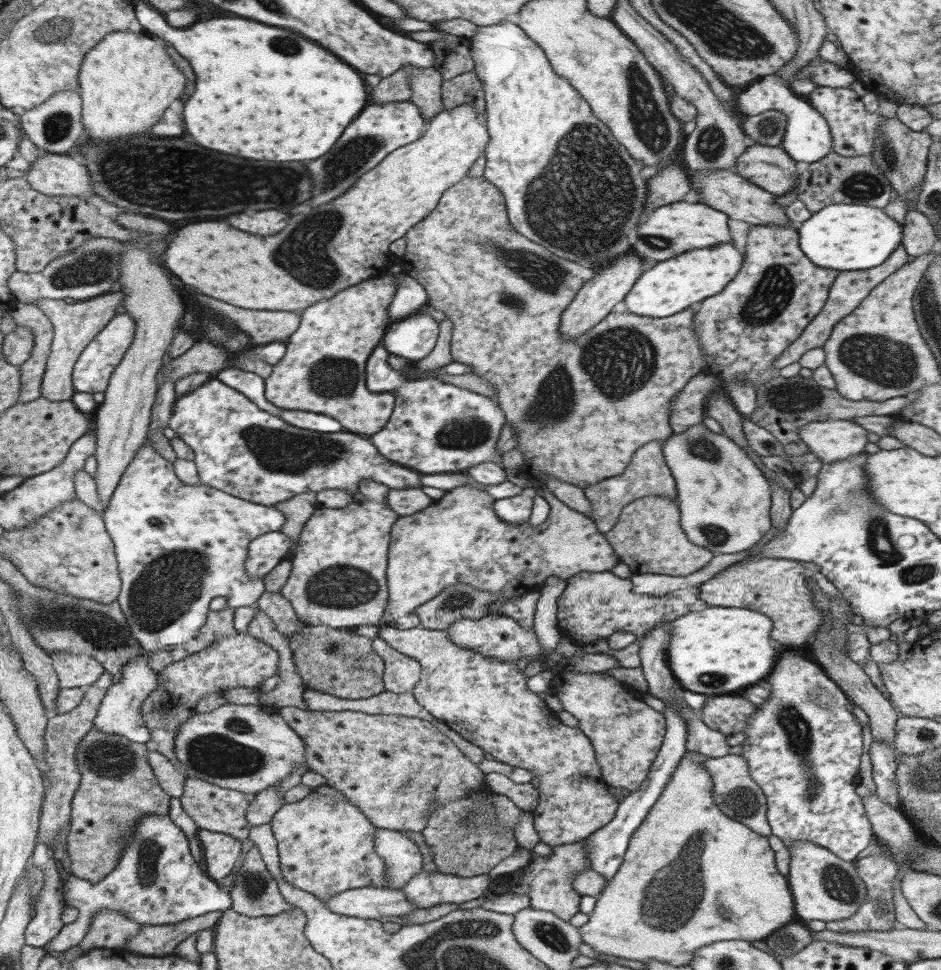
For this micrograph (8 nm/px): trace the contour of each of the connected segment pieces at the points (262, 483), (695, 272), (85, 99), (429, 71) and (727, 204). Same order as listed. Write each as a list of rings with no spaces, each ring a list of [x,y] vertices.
[[[213,377],[185,394],[176,395],[167,427],[171,428],[175,436],[183,440],[193,451],[193,462],[200,485],[215,487],[216,490],[221,490],[234,498],[257,505],[273,507],[297,494],[307,491],[317,494],[326,489],[336,489],[353,496],[358,492],[361,480],[382,484],[387,491],[417,488],[432,501],[438,500],[445,494],[445,491],[439,488],[423,487],[419,480],[421,478],[419,471],[387,460],[379,454],[369,439],[345,430],[336,433],[313,433],[296,429],[283,422],[283,419],[259,410],[254,402],[245,398],[239,391],[225,386]]]
[[[721,242],[709,248],[687,250],[668,260],[656,261],[656,264],[640,274],[623,297],[625,308],[631,314],[649,318],[663,318],[687,309],[689,304],[719,293],[733,280],[743,264],[743,256],[733,246],[733,242]]]
[[[142,30],[137,34],[133,32],[109,33],[84,54],[77,74],[77,91],[81,99],[81,123],[84,130],[82,139],[85,142],[141,134],[143,130],[147,130],[151,124],[155,124],[161,118],[169,102],[181,96],[185,78],[183,74],[179,74],[179,68],[175,68],[167,50],[164,39]]]
[[[411,65],[408,66],[406,76],[411,86],[408,101],[417,106],[422,122],[427,124],[435,114],[444,109],[440,93],[441,76],[432,67],[418,68]]]
[[[733,169],[688,171],[688,180],[689,186],[699,195],[697,202],[725,213],[733,220],[741,220],[757,226],[791,226],[793,228],[793,223],[785,215],[785,206],[777,203],[776,195],[745,180]]]

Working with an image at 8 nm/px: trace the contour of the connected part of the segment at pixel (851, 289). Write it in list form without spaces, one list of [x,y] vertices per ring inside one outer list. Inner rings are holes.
[[[899,242],[899,246],[889,254],[889,258],[879,264],[879,266],[874,266],[873,268],[868,268],[865,270],[851,270],[839,271],[839,274],[835,276],[832,281],[831,287],[827,292],[827,298],[822,306],[822,309],[815,314],[815,316],[805,325],[805,328],[801,331],[801,334],[785,349],[783,352],[779,353],[778,357],[775,357],[775,362],[773,364],[773,370],[776,372],[787,366],[792,362],[798,361],[801,355],[805,351],[811,348],[822,347],[823,343],[827,340],[827,337],[831,334],[831,329],[837,321],[849,314],[861,299],[867,296],[867,293],[871,291],[879,282],[882,282],[884,278],[887,278],[889,274],[893,274],[895,270],[899,270],[900,266],[907,263],[907,253],[903,244]]]

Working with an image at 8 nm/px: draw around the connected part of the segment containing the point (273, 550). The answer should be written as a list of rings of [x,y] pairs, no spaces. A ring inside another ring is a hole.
[[[269,531],[251,539],[244,561],[247,576],[264,578],[275,565],[279,565],[284,559],[289,559],[290,551],[293,549],[294,552],[298,543],[294,544],[291,538],[281,531]]]

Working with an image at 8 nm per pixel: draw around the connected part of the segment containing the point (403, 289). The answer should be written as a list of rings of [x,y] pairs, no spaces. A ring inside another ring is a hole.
[[[400,273],[396,279],[397,288],[395,294],[391,298],[389,306],[387,306],[387,317],[389,322],[393,322],[403,317],[419,311],[419,309],[427,306],[427,294],[423,286],[417,284],[413,278]]]

